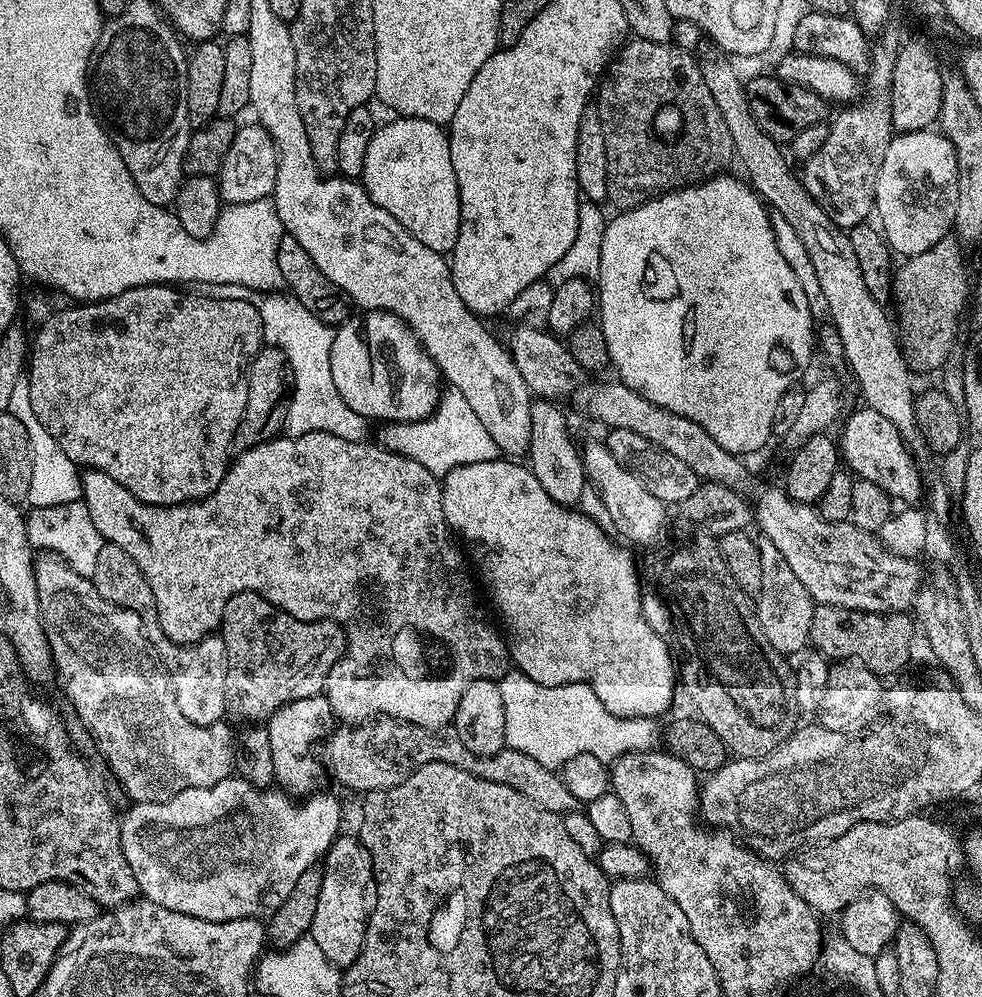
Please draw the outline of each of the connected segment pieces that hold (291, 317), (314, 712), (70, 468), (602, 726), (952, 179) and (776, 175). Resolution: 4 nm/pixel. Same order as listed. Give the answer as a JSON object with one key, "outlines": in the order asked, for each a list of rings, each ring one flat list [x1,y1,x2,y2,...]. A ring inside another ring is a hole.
{"outlines":[[[273,290,261,295,258,300,260,321,264,331,263,343,282,350,288,359,291,392,288,402,288,418,286,432,289,436,301,436,311,432,334,434,347,440,364,440,366,421,359,416,346,402,342,402,342,394,338,394,338,386,334,386,334,374,330,374,330,346,333,329,323,324,298,297]],[[323,694,298,698,268,717,266,727,270,734,270,754,274,754,275,783,288,796,308,798,321,791,320,783,324,780,324,768,314,757,308,755,319,740,327,741,331,737,337,724,328,697]],[[19,382,11,391,10,400,6,409,22,426,26,426,26,438,30,442,30,462,32,463,32,473,30,474,30,490,26,501,29,509,41,508,42,506,60,506,62,502,74,502,82,496,82,472,81,469,66,454,62,454,62,446,38,422,38,414,34,414,34,405,30,403,28,385]],[[509,670,500,677,500,689,502,690,502,707,506,710,506,745,507,747,518,750,522,754,526,754,529,758,534,758,534,762,542,762,542,766,558,770,567,760,574,758,574,754,594,754,601,758,615,758,617,756,625,756,628,752,635,752,643,749,644,744,648,740,648,724,649,721,644,718,625,718,610,714,610,710,606,710,606,706,602,706,602,702,598,702,598,694,594,694,591,684,563,684,562,686,542,686,538,682,534,682,530,678,526,678,526,674,519,670]],[[936,130,922,132,902,132,893,135,887,147,886,158,878,173,875,215,880,215,878,227,889,249,897,257,907,258,930,250,934,242,953,231,956,223,956,203,958,202,958,162,954,146,947,137]],[[716,60,713,64,705,63,703,70,706,86,710,86,710,94,714,94,714,102,718,102,718,110,722,110,722,119,726,122,726,126,730,126,730,138,734,142,734,150,736,151,735,159,738,164,744,167,745,174,743,173,743,175,746,177,747,183,772,212,782,214,782,218,786,218,786,222,790,222,790,226,794,226,802,246,806,246,806,254,810,254,810,262,818,273,818,283,822,286,822,294,826,294,831,327,835,328,840,335,840,341,844,346,843,357,846,361,848,360,860,382,860,390,864,394,863,403,869,408,878,410,878,414,882,414,882,418,894,422,894,426,898,426,898,432,902,434,907,445,919,445,921,443,920,432,916,428,917,393,912,392,914,373,908,367,904,351,900,349,898,332,894,327,894,320,889,309,887,312,884,309,885,305,876,300,874,294,870,294,870,289,862,279,862,266,858,266,858,254,854,254,851,235,845,229,838,227,827,216,826,210,807,192,803,179,798,175,797,170,795,172,788,165,789,157,786,152,786,157,784,157,784,152,780,149,783,147,777,141,771,140,762,130,762,126,758,126,758,122,750,110,745,81,743,79,740,81,735,66,727,64,724,60]]]}

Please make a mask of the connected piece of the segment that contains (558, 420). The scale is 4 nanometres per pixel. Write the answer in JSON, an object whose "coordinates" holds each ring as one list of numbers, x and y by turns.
{"coordinates":[[533,399,530,406,532,437,526,456,527,459,532,459,530,467,534,478,538,478,538,482,542,484,542,490,546,490,546,494,550,494,556,504,576,506,584,492,584,484,586,488,586,473,581,449,578,444,576,448,572,441,572,436,568,433,568,420,560,407,559,403,550,400]]}

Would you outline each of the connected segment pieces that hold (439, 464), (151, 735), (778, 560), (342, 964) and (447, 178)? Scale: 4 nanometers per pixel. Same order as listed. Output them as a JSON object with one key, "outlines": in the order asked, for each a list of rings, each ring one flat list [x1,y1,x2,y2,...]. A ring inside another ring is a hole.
{"outlines":[[[451,386,443,389,440,405,425,420,414,422,384,422,374,436,375,443,387,452,397,452,430,470,438,478,443,478,450,470,470,462,490,462,501,459,500,448,490,438,486,426,478,419,478,414,466,402,462,390]],[[41,551,35,557,34,567,40,617,52,650,55,673,60,674,73,708,96,738,101,754,108,759,129,801,157,804,187,788,205,788,229,779,234,772,234,732,232,736,224,722,206,726,192,724,178,710,172,682,167,671,156,665,156,652,144,637,146,626,139,614,102,598,91,579,75,572,56,552]],[[761,539,759,546,762,558,762,586,755,605,756,617,760,619,760,625,766,634,766,642,770,642,770,646,774,646,774,650,782,654,803,653,810,644,808,635,814,607,812,595,806,590,806,586,802,586,802,582,798,582,794,570,790,570,786,558,778,554,774,542]],[[340,834,322,857,322,894,318,894,318,910,310,938,318,942,322,954,337,969,349,968,358,958,364,941,368,939,368,919,375,908,376,879,372,859,355,835]],[[413,116,381,123,366,146,362,177,364,191,382,206,422,246,441,254,451,253,460,229,460,187,450,166,448,133,429,120]]]}

